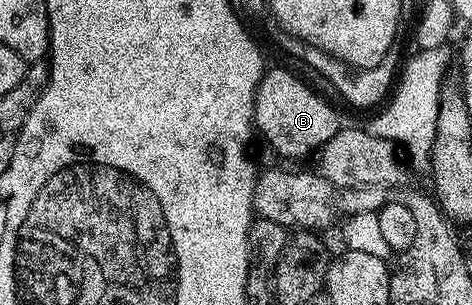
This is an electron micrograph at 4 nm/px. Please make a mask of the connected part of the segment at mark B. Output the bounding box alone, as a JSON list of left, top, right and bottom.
[254,66,340,158]

